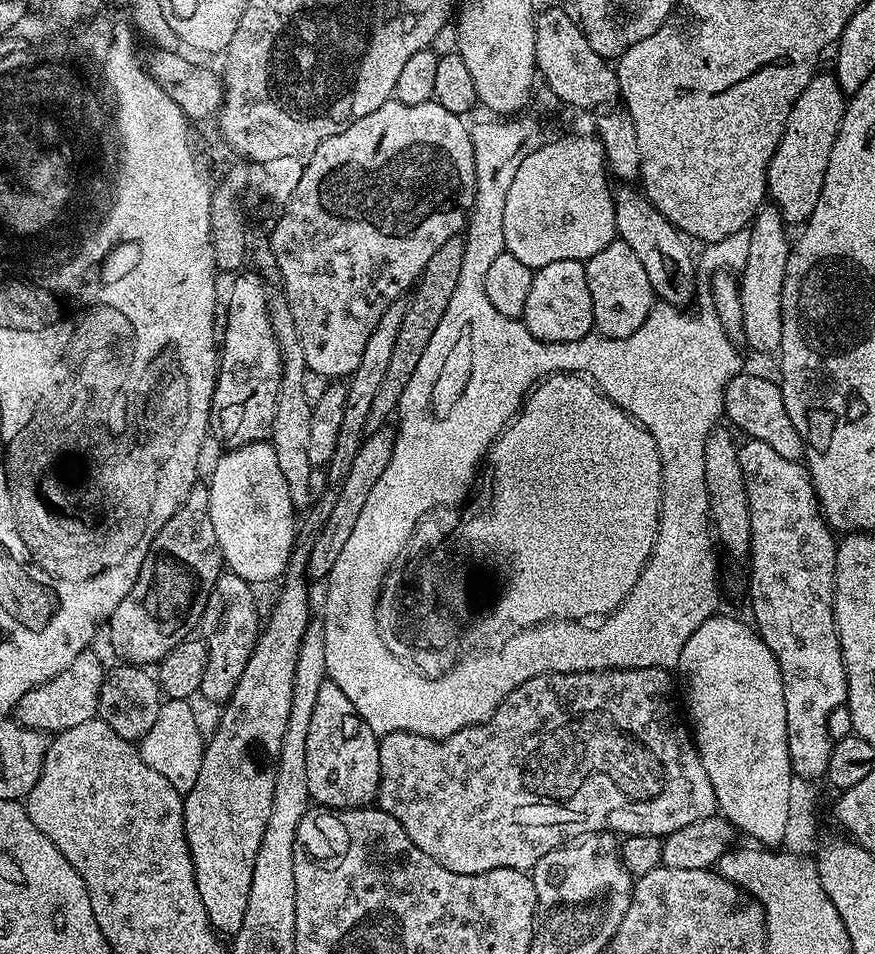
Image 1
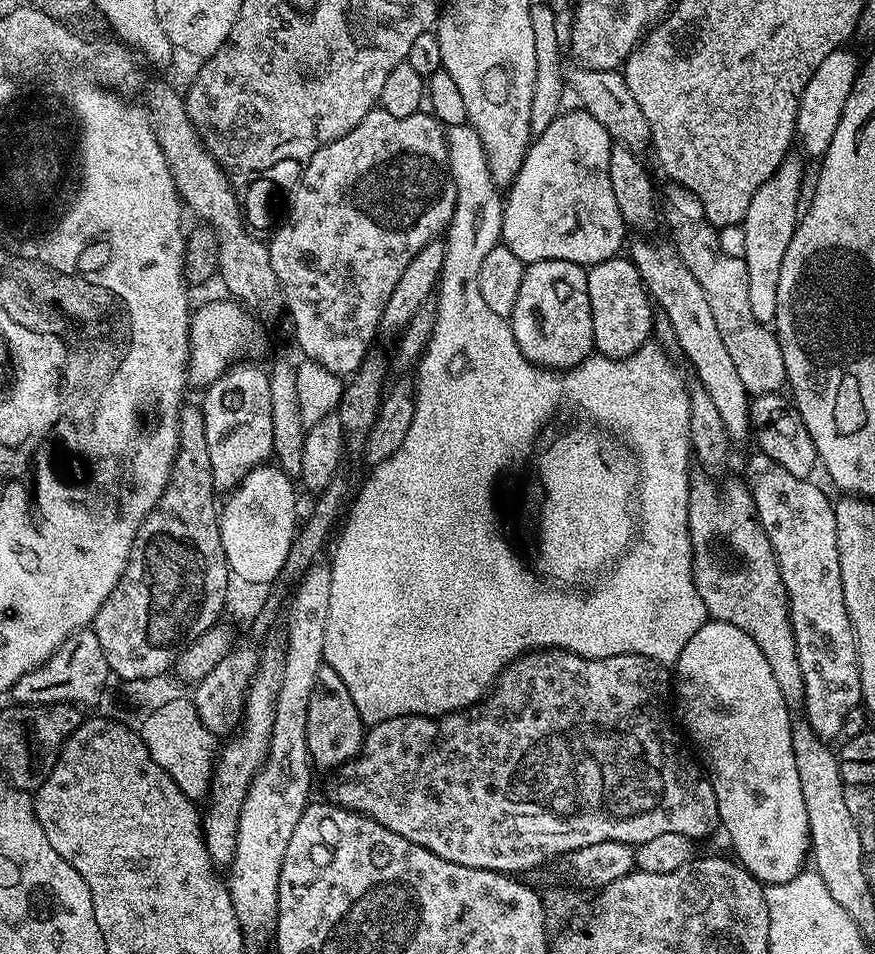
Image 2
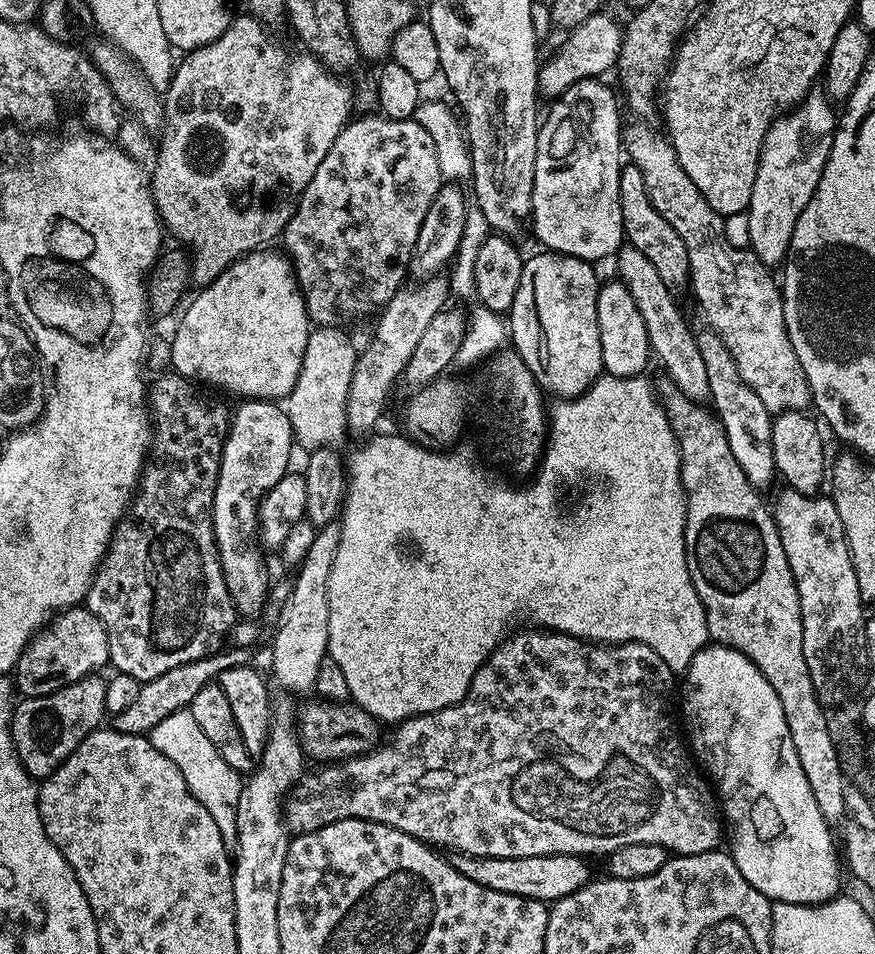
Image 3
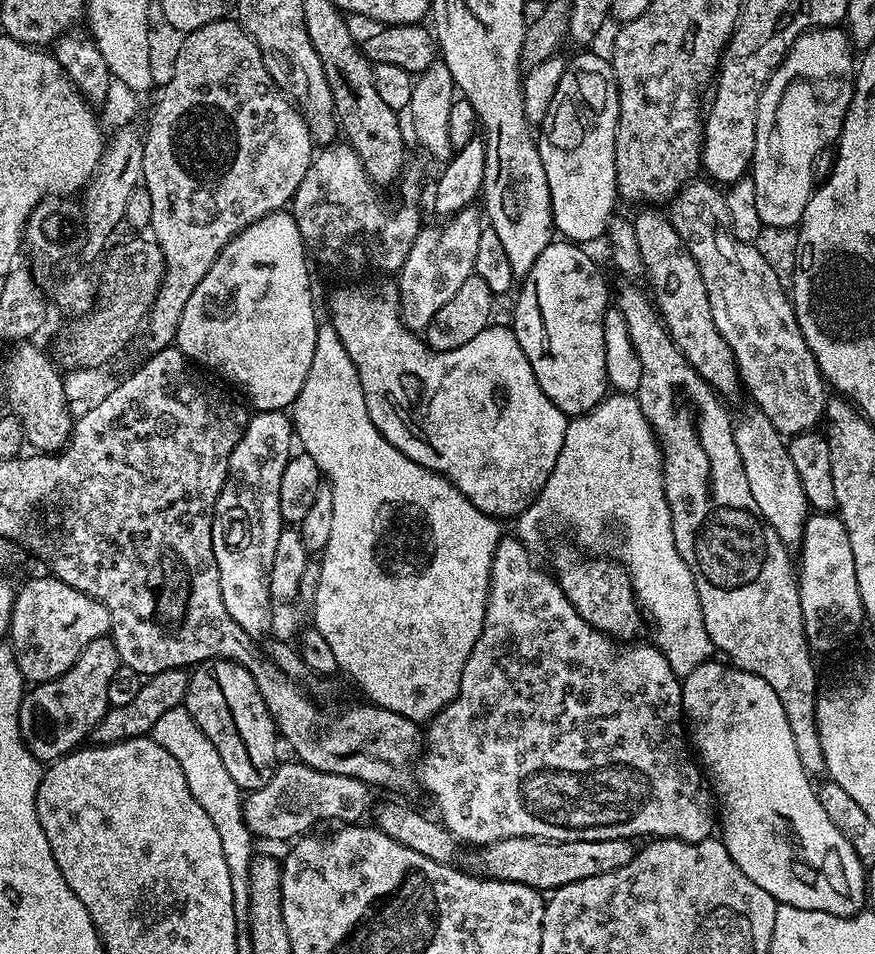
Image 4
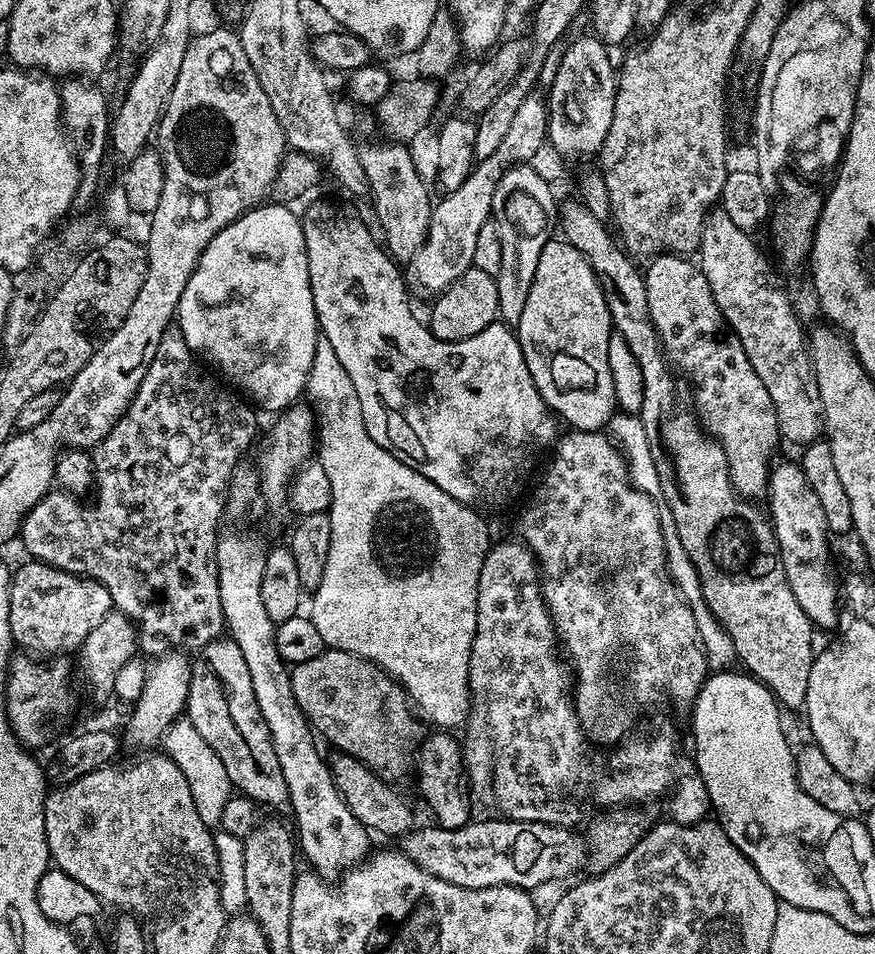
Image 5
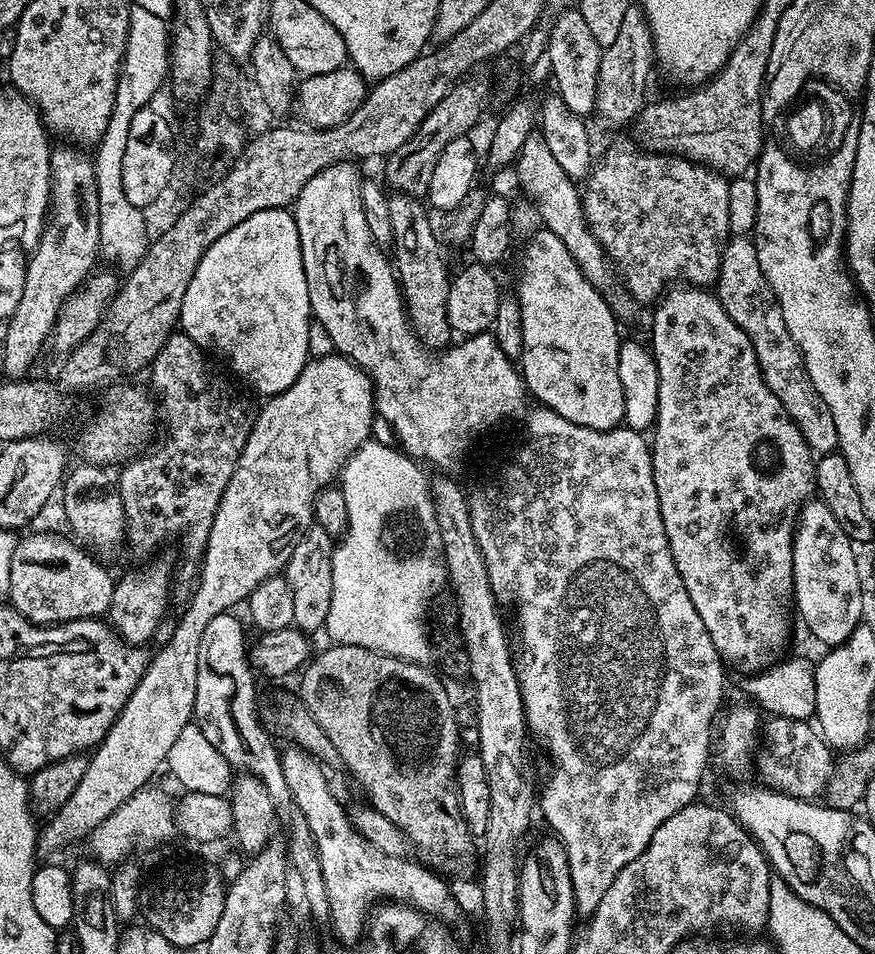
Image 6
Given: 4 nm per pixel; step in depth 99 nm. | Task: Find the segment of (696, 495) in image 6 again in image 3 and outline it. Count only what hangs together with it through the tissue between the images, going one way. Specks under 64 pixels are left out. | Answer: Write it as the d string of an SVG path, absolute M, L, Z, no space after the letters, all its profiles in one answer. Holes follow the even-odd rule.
M628 162L621 167L618 194L627 243L633 244L638 250L642 250L642 254L646 254L646 258L650 258L654 270L658 270L662 282L666 282L669 288L679 290L683 284L685 287L690 280L690 258L686 242L682 242L682 238L678 238L678 230L674 230L674 226L670 226L670 222L666 222L666 218L662 218L662 214L654 210L654 202L650 202L646 181L638 166Z

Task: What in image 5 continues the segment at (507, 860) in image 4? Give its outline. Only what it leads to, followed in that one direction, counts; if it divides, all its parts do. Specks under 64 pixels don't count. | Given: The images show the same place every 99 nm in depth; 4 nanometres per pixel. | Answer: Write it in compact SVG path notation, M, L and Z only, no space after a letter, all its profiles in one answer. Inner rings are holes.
M507 818L495 819L477 819L461 828L417 827L402 837L402 851L422 866L422 870L463 888L493 888L509 884L515 888L537 890L551 880L564 880L585 867L586 842L581 835L575 836L577 833L573 829Z

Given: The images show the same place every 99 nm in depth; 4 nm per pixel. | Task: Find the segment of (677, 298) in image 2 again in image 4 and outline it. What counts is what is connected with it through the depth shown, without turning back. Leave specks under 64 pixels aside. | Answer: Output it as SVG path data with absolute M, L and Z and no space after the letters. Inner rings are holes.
M752 406L749 409L741 420L735 421L734 442L746 470L746 482L750 482L750 494L754 494L758 510L762 510L766 522L774 526L780 541L789 546L799 545L804 539L804 524L810 515L810 505L802 490L798 470L794 470L794 462L790 462L785 437L781 436L774 422L770 422L759 408Z

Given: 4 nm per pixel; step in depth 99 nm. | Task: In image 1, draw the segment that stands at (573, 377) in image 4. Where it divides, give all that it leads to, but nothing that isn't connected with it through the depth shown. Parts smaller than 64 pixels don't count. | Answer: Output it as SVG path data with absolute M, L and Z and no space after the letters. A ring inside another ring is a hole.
M585 261L550 262L532 273L523 321L526 330L542 342L574 342L593 331L590 286L586 286Z

